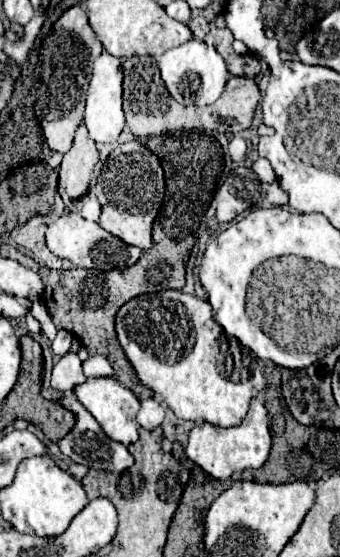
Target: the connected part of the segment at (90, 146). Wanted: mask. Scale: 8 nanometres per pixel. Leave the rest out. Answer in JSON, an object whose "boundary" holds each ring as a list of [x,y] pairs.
{"boundary":[[[80,124],[76,130],[74,146],[70,152],[64,154],[64,160],[58,170],[60,186],[64,188],[68,198],[78,200],[88,192],[96,162],[98,162],[98,148],[94,140],[88,136],[86,126]]]}

